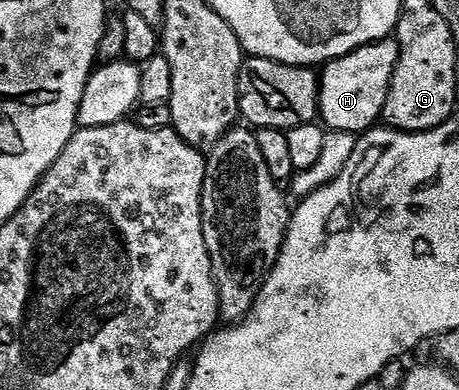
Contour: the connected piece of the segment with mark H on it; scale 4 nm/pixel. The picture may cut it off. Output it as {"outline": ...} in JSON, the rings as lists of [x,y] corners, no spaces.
{"outline":[[[394,40],[359,46],[340,58],[326,63],[319,83],[319,118],[328,131],[340,130],[359,136],[382,119],[389,84],[399,59],[399,43]]]}

